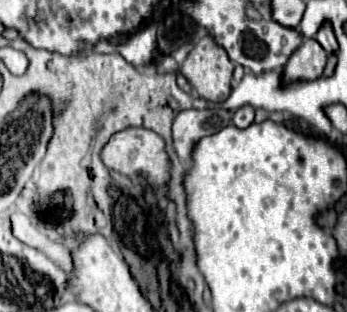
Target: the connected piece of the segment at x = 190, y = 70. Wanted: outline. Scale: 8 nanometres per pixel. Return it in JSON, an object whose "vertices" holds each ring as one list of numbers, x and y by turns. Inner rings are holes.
{"vertices":[[204,37,194,45,180,69,198,97,214,103,220,103,230,93,232,71,234,65,226,51,210,37]]}

